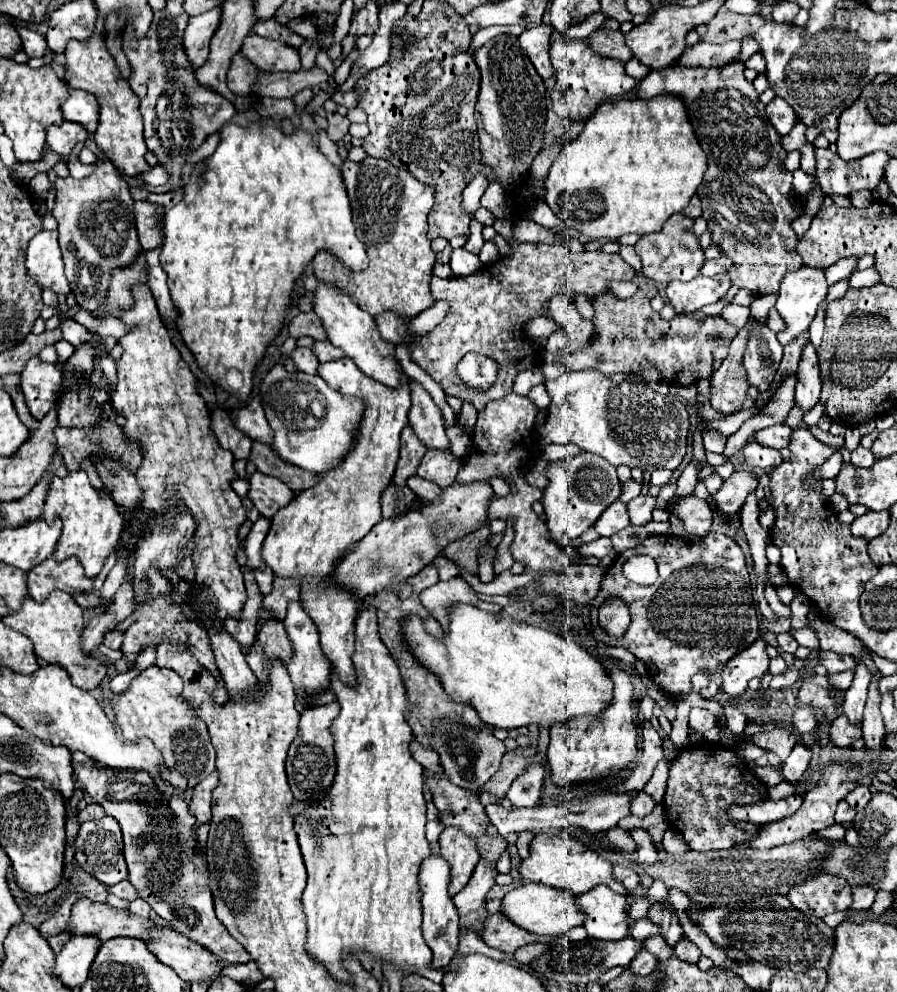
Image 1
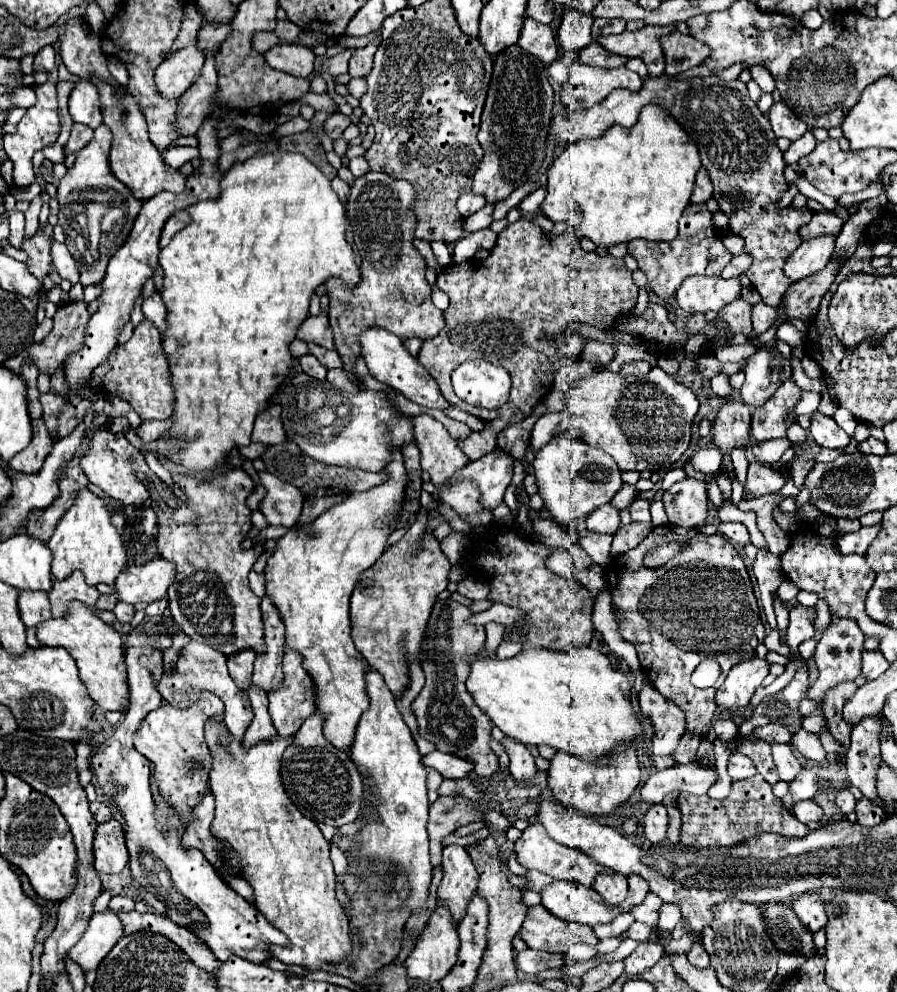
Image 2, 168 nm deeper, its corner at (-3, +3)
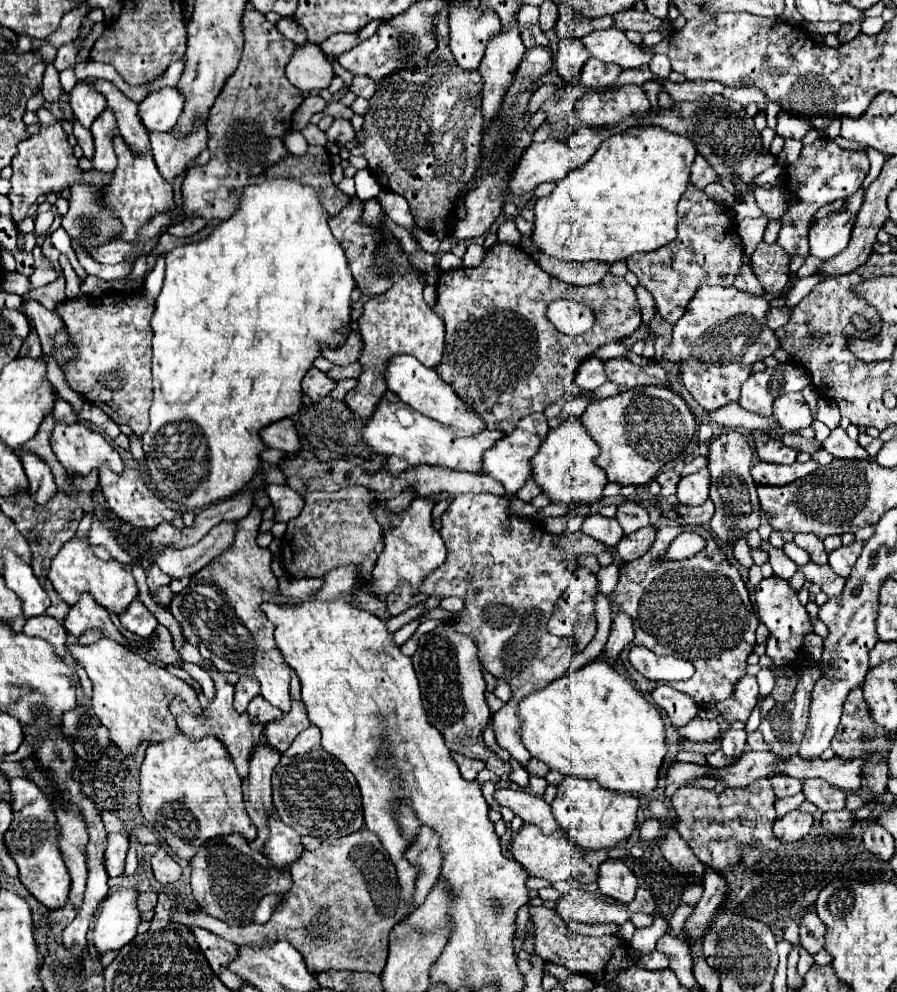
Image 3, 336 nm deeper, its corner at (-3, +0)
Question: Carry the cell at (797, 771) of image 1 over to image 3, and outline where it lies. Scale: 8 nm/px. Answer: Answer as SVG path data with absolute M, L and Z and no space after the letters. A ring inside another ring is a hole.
M791 810L789 814L785 814L783 818L779 818L773 824L773 832L783 844L793 844L793 842L805 838L809 834L811 826L813 826L813 816L809 812Z

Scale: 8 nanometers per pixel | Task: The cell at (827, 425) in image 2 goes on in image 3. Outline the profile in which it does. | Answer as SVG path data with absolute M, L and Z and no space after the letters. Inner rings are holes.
M843 428L831 430L829 438L823 442L823 450L827 450L835 458L869 458L869 454L859 446L859 442L851 440Z

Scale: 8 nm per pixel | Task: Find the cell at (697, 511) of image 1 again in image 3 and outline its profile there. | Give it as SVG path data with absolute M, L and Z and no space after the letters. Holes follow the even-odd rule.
M703 468L691 476L683 476L677 484L677 502L683 506L699 506L709 498L709 470Z

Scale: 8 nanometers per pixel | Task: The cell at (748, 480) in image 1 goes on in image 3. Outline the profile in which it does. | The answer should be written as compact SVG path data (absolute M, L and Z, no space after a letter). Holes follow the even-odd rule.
M813 460L805 462L805 464L789 464L789 466L779 466L779 464L761 464L757 462L751 468L751 476L755 480L755 484L773 484L773 486L781 486L781 484L791 484L807 474L811 474L817 468L817 464Z

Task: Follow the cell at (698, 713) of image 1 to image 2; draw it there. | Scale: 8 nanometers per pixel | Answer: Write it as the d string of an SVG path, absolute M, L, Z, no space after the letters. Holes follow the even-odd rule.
M717 719L717 721L713 721L713 729L715 729L717 737L725 739L725 741L735 739L739 735L739 729L733 719Z

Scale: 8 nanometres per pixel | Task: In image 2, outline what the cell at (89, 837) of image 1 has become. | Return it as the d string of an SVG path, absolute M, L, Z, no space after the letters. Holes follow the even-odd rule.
M111 819L101 823L95 835L95 869L99 873L119 873L129 861L129 853L125 847L125 835L119 821Z

